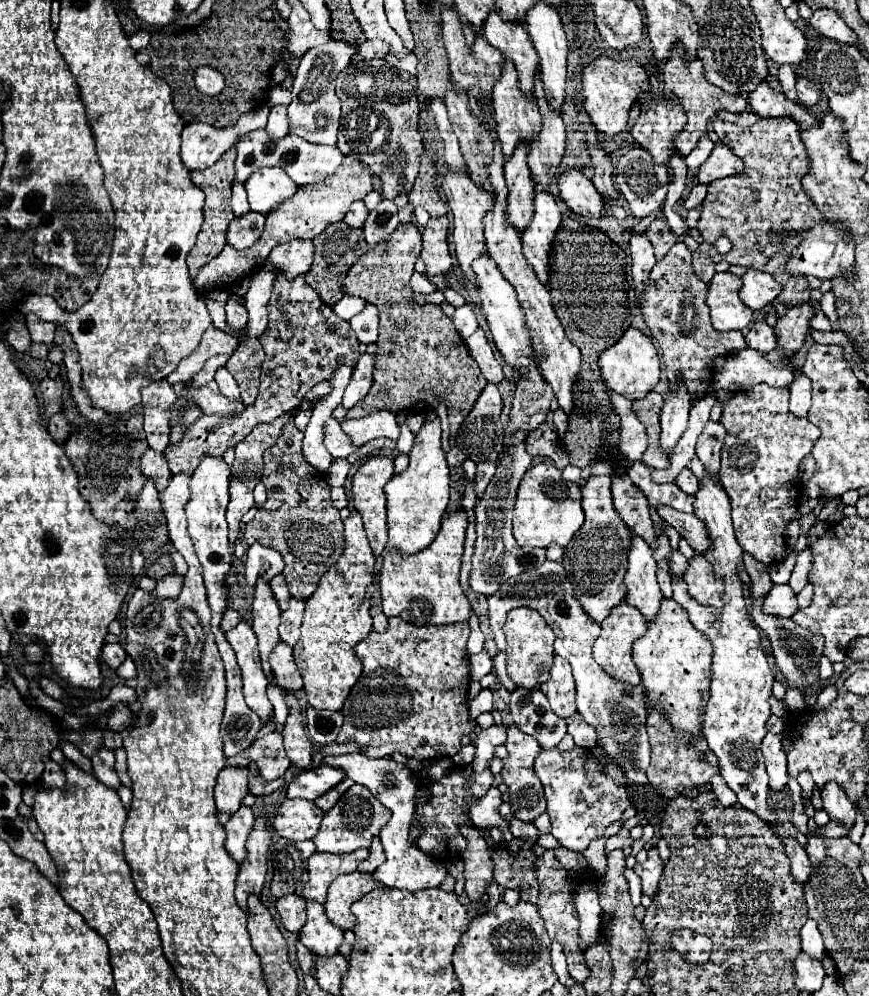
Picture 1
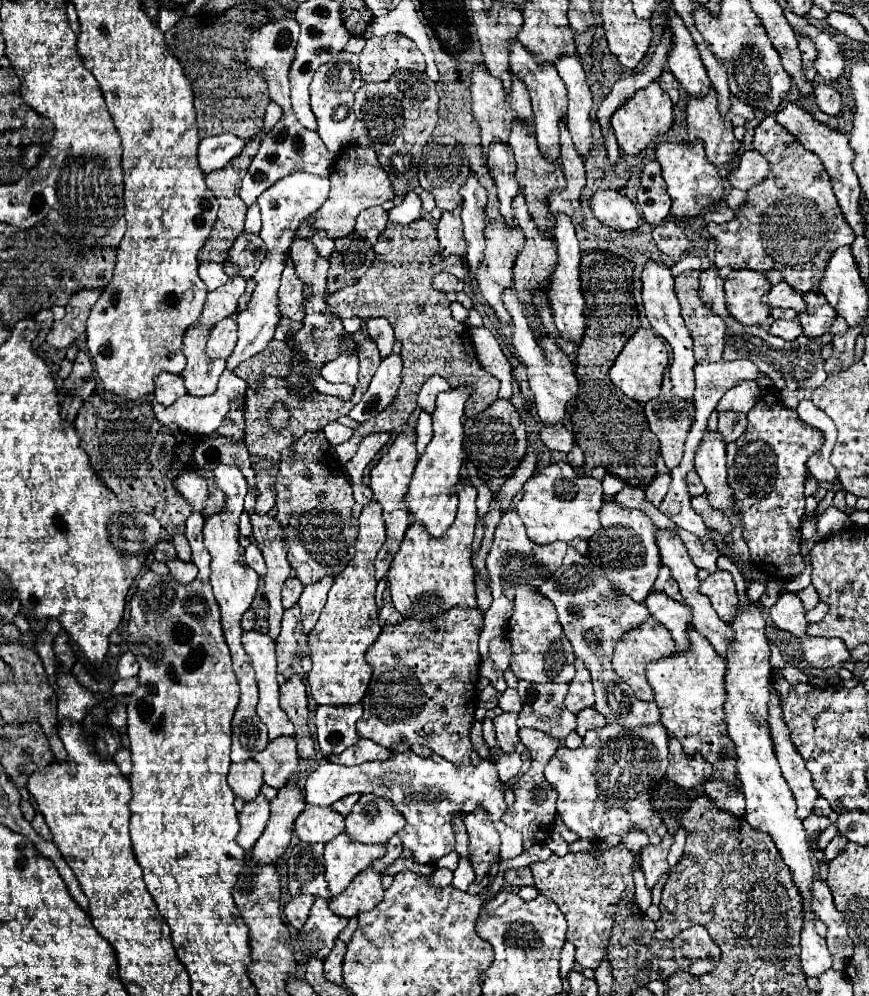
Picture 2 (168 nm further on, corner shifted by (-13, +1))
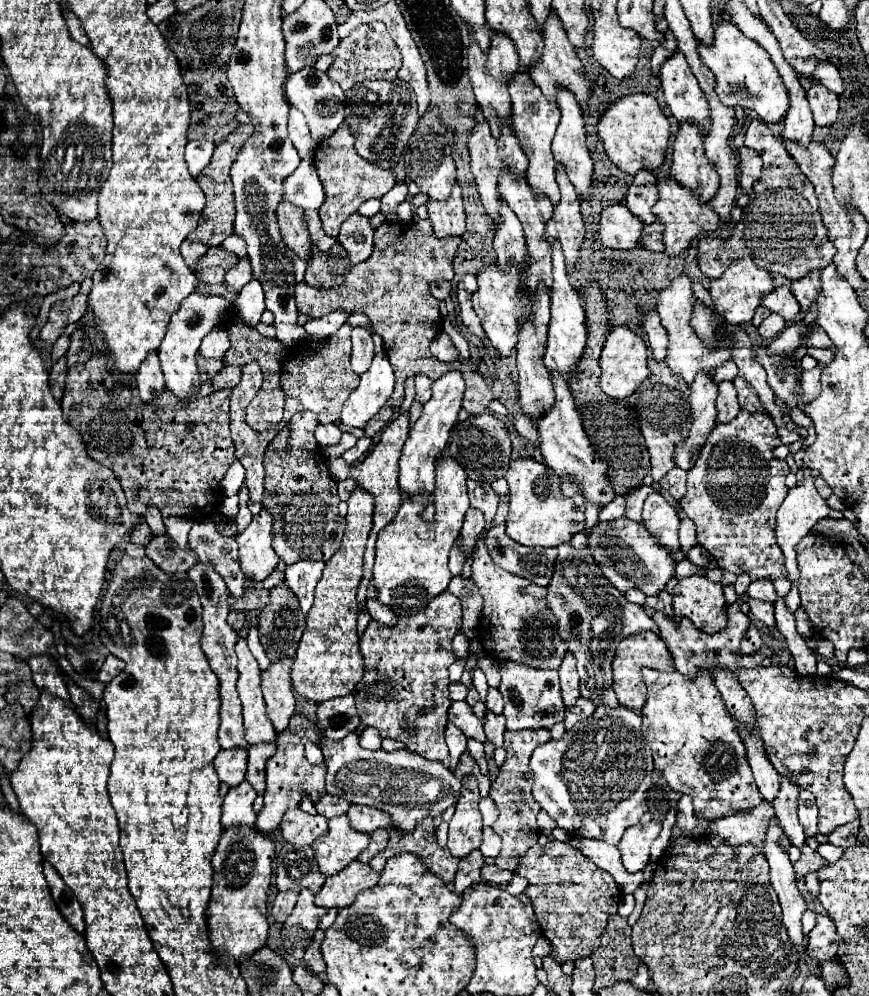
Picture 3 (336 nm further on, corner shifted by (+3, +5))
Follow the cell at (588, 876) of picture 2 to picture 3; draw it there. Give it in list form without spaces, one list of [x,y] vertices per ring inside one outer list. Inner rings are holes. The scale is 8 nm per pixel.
[[[548,842],[546,846],[532,846],[522,858],[516,874],[528,880],[526,896],[534,904],[542,934],[550,940],[554,958],[558,962],[574,962],[586,958],[598,944],[600,934],[610,914],[616,914],[620,888],[614,878],[598,868],[590,858],[580,854],[568,842]]]

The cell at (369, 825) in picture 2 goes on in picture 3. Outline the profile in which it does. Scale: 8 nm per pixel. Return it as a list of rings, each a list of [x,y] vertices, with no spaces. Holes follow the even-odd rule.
[[[352,804],[348,810],[348,820],[352,822],[352,828],[364,834],[372,834],[378,828],[388,828],[392,824],[392,818],[376,808],[364,808]]]

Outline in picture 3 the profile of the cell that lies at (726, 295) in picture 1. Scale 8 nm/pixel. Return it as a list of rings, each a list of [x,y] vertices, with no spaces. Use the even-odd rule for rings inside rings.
[[[742,258],[742,260],[732,262],[718,280],[710,282],[710,296],[712,296],[714,308],[720,316],[724,316],[724,320],[728,324],[750,322],[754,316],[754,310],[760,306],[760,298],[764,294],[768,294],[770,290],[774,290],[770,274],[766,270],[758,268],[750,258]]]

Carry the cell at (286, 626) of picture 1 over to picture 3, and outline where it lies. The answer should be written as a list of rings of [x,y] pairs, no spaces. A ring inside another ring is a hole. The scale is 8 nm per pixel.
[[[300,560],[286,568],[286,584],[294,592],[294,596],[300,602],[300,612],[308,612],[312,606],[314,588],[322,576],[324,562],[312,562],[312,560]]]

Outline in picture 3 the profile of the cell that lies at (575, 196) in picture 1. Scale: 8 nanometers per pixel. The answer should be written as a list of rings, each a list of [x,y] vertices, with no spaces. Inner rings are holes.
[[[612,204],[600,212],[600,240],[608,248],[634,248],[642,234],[642,222],[626,208]]]

